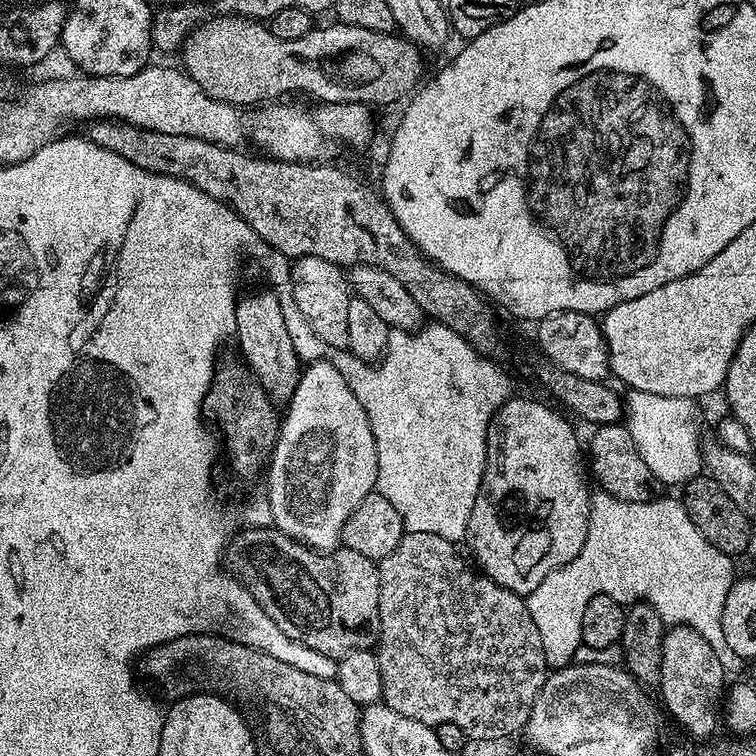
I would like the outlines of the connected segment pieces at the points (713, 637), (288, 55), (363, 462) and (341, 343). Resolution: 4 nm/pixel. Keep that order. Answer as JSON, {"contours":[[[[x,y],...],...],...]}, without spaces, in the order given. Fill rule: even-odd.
{"contours":[[[[596,490],[590,496],[588,519],[587,538],[582,550],[565,566],[551,571],[526,598],[534,624],[542,634],[542,646],[550,668],[567,667],[573,661],[576,650],[582,645],[582,617],[587,603],[596,596],[608,596],[625,606],[647,603],[662,618],[665,627],[688,627],[703,636],[710,643],[718,662],[722,663],[725,673],[743,670],[745,657],[728,647],[722,629],[726,594],[734,583],[733,557],[706,542],[679,499],[660,498],[651,504],[631,504]]],[[[246,16],[213,17],[197,23],[184,39],[182,68],[218,102],[260,106],[287,97],[284,96],[287,92],[305,92],[320,100],[316,102],[321,105],[375,106],[403,101],[421,83],[420,75],[424,72],[421,49],[399,34],[331,22],[325,28],[313,27],[302,38],[287,40],[274,38],[267,23]]],[[[331,359],[311,361],[301,371],[294,394],[288,399],[286,411],[276,433],[276,445],[266,464],[268,493],[266,499],[272,511],[272,524],[282,534],[299,544],[305,544],[313,552],[331,553],[341,543],[346,518],[362,506],[362,498],[376,492],[378,478],[378,446],[374,442],[374,430],[370,430],[370,418],[362,410],[362,402],[354,398],[354,390],[346,386],[346,378],[332,365]]],[[[298,256],[291,261],[292,273],[292,297],[302,310],[306,322],[310,322],[310,330],[326,342],[334,350],[344,350],[348,347],[350,334],[347,329],[348,312],[350,302],[354,298],[350,291],[350,285],[345,269],[334,262],[326,262],[326,258],[314,258],[313,256]]]]}

